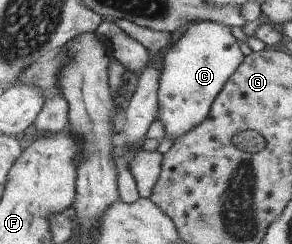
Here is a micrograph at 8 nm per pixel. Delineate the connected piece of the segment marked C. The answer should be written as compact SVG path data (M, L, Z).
M199 21L190 25L172 45L165 56L164 70L160 76L158 119L165 127L165 138L172 137L175 142L208 119L217 96L246 60L241 50L242 36L233 32L228 25Z

